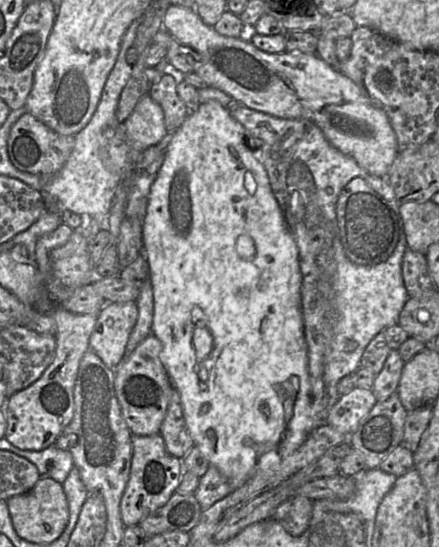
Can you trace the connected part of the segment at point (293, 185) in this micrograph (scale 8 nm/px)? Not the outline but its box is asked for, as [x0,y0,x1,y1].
[230,105,408,429]

